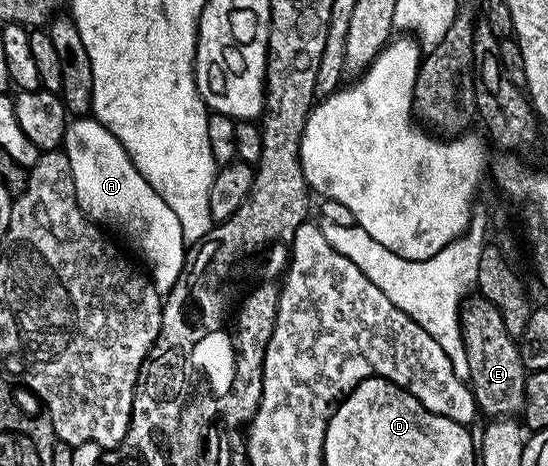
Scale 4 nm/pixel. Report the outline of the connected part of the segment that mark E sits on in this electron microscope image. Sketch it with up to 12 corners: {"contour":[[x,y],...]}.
{"contour":[[488,299],[459,312],[467,379],[487,417],[523,410],[529,374]]}

